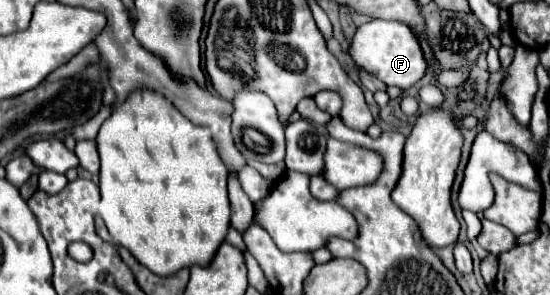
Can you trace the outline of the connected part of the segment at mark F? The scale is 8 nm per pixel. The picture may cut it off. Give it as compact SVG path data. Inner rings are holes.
M373 19L361 25L353 37L349 53L357 67L363 67L365 71L381 79L385 85L395 85L403 91L411 89L427 71L427 61L419 37L415 35L415 31L411 31L411 27L399 21Z

